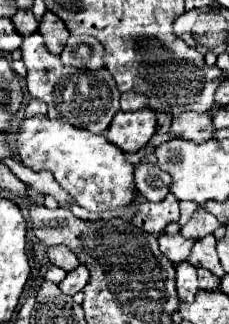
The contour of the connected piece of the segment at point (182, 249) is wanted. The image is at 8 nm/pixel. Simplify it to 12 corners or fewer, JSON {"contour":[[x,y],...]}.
{"contour":[[180,233],[158,237],[160,251],[168,259],[182,263],[194,239]]}

